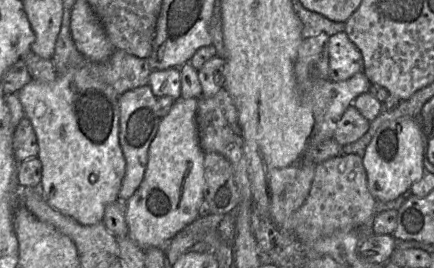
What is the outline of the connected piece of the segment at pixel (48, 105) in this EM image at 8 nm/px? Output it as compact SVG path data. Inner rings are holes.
M71 68L53 82L32 80L19 90L18 96L25 116L33 125L39 146L43 174L40 187L47 203L82 225L103 222L105 208L119 199L126 161L119 143L119 96L107 83L91 76L86 70Z

